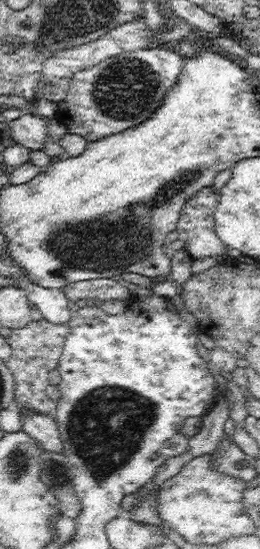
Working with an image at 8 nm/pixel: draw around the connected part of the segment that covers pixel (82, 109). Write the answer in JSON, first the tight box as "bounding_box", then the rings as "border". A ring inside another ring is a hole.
{"bounding_box":[56,44,184,142],"border":[[[163,44],[108,57],[98,65],[79,71],[72,76],[65,98],[57,102],[56,118],[67,127],[69,133],[81,135],[89,142],[110,137],[114,133],[122,133],[124,129],[130,129],[145,119],[150,119],[160,109],[168,89],[172,89],[178,83],[183,61],[184,57],[179,54],[177,48]]]}

